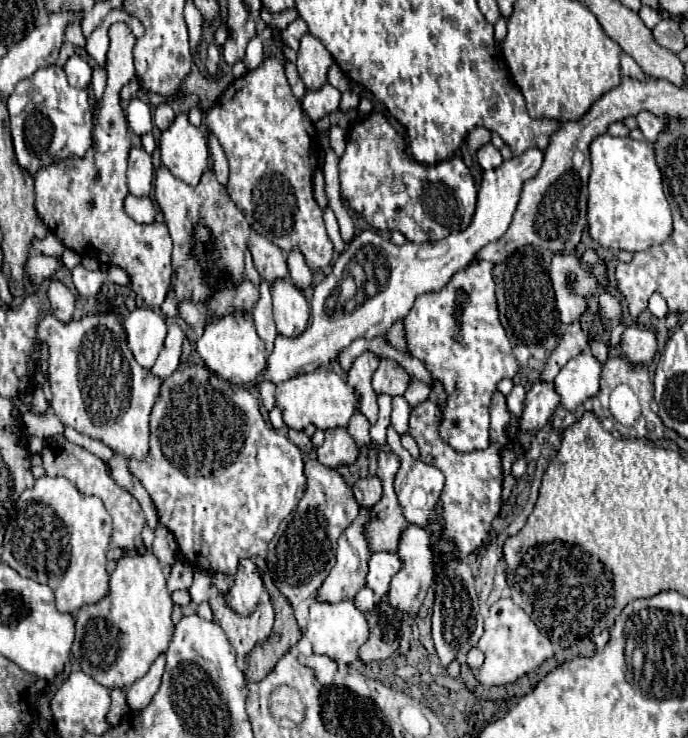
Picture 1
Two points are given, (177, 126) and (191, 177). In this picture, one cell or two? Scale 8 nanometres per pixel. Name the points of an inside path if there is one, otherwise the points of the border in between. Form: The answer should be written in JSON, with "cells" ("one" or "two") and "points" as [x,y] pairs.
{"cells":"one","points":[[184,152]]}

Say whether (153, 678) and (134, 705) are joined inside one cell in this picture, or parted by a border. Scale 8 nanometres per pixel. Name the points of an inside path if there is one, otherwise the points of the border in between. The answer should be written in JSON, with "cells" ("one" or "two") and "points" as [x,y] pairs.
{"cells":"one","points":[[142,691]]}

